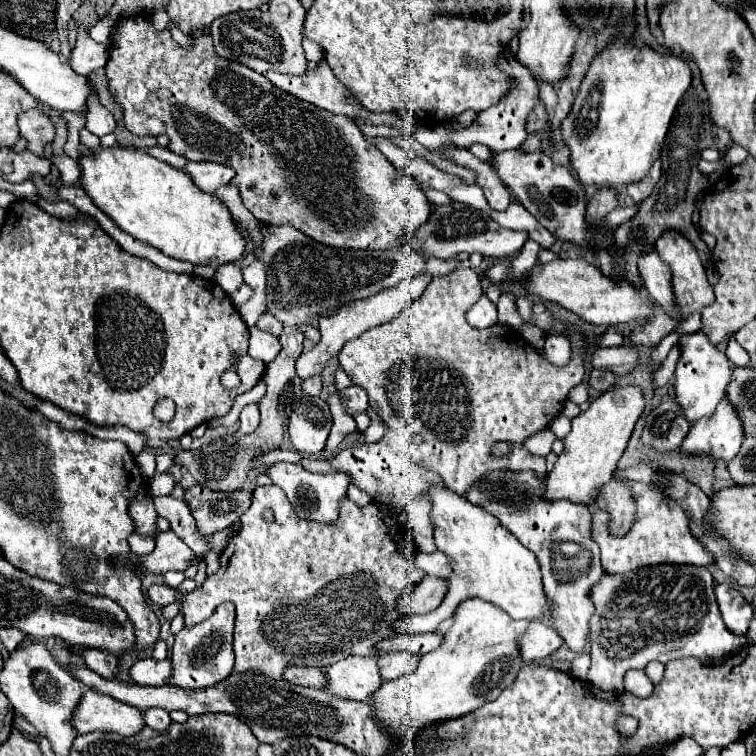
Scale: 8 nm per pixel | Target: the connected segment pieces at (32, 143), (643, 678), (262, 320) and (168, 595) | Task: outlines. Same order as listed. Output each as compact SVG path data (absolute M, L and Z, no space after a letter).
M41 109L25 111L25 115L21 115L21 119L19 119L19 131L29 141L27 149L39 157L43 157L45 143L53 141L53 137L55 137L53 121Z
M643 669L629 671L625 675L625 689L637 697L649 697L653 693L653 683Z
M263 313L263 315L257 319L255 327L261 329L261 331L267 331L267 333L271 333L271 335L281 335L281 329L283 329L281 323L279 323L275 317L271 317L269 313Z
M153 585L149 589L149 599L153 605L159 605L159 607L165 607L169 603L173 603L177 599L177 591L167 587L167 585Z

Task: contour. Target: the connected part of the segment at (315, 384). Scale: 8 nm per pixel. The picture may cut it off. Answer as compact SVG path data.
M315 375L313 379L301 379L301 389L309 397L317 397L321 393L321 375Z

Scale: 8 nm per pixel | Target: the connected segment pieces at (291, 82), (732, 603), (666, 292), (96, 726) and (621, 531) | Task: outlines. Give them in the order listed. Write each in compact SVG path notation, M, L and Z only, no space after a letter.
M325 61L319 63L319 69L317 69L315 73L307 73L307 75L303 75L303 77L277 75L275 71L267 71L265 77L267 77L275 87L283 89L285 93L291 93L291 95L295 95L295 97L299 97L299 99L303 99L303 101L307 101L307 103L313 103L313 105L317 105L317 107L321 107L321 109L327 109L327 111L331 111L331 113L347 115L347 117L351 117L351 119L357 119L357 117L359 117L359 119L365 119L365 121L375 123L375 125L381 125L381 123L399 125L399 117L397 117L395 113L373 113L373 111L365 111L365 109L357 107L357 105L353 103L353 99L347 97L345 87L343 87L343 85L339 83L339 79L331 73L331 69L329 69L329 65L327 65Z
M725 581L715 587L715 595L725 627L729 627L729 631L735 635L745 635L755 611L751 609L751 603L737 591L737 587L739 585L733 581Z
M647 251L639 257L637 269L643 281L643 289L649 291L653 301L657 301L669 315L677 315L677 307L673 307L673 283L671 283L671 271L665 261L661 261L653 251Z
M87 689L75 711L73 725L79 733L109 731L127 737L137 735L145 727L145 721L143 711L137 707Z
M611 481L601 487L601 495L597 495L597 507L609 511L609 533L611 535L625 535L629 527L633 527L633 493L629 483L625 481Z

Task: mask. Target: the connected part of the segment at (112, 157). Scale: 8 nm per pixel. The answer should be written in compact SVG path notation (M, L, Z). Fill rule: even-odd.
M133 147L97 149L95 157L83 155L79 159L79 167L81 167L81 187L93 199L93 203L103 213L107 213L117 227L121 227L125 233L133 235L135 239L153 245L155 249L163 251L169 257L191 261L193 265L209 265L215 269L225 263L235 263L243 257L247 241L241 235L237 223L233 221L231 211L217 195L209 195L201 191L193 183L193 179L185 173L185 169L171 167L169 163L159 161L147 155L145 151Z

